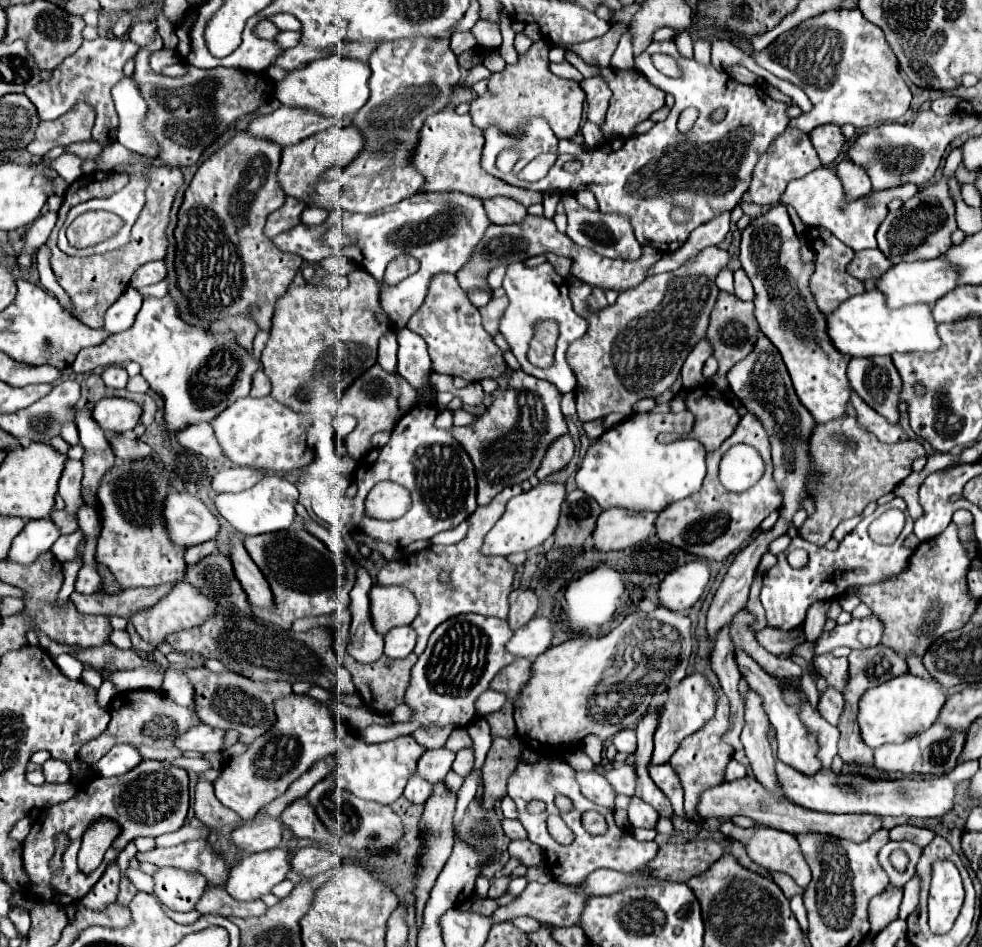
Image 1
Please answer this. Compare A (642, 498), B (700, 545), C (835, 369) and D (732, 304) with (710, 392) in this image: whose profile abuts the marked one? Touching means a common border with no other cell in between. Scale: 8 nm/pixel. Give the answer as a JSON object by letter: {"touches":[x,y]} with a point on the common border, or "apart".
{"A":{"touches":[698,441]},"B":{"touches":[727,437]},"C":"apart","D":{"touches":[717,387]}}

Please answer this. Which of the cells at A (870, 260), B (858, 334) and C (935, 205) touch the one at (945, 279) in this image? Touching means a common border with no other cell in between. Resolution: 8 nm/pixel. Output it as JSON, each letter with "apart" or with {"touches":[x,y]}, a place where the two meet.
{"A":{"touches":[884,272]},"B":{"touches":[901,305]},"C":{"touches":[916,261]}}

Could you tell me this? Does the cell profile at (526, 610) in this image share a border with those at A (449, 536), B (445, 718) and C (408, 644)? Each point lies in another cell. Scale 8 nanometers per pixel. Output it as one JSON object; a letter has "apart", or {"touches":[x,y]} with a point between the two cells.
{"A":"apart","B":{"touches":[508,626]},"C":"apart"}

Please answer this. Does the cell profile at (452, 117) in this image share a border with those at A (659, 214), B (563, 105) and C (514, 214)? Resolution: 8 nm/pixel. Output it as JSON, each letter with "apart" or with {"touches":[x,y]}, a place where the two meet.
{"A":{"touches":[499,177]},"B":{"touches":[473,123]},"C":{"touches":[508,197]}}

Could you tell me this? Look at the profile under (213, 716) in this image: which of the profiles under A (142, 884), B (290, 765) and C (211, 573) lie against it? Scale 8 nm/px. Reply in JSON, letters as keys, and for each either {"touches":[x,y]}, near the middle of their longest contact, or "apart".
{"A":"apart","B":{"touches":[274,719]},"C":{"touches":[257,679]}}

